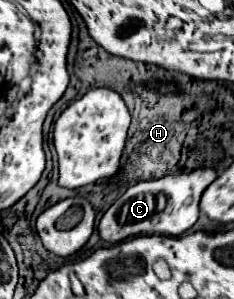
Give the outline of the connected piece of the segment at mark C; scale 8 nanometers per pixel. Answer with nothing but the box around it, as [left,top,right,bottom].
[98,168,216,242]

